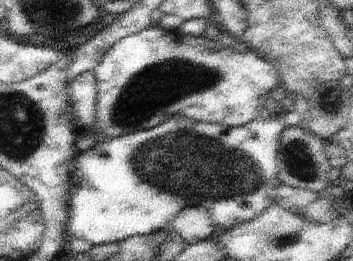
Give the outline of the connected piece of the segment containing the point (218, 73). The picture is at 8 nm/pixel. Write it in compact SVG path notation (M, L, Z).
M156 23L116 42L94 71L98 90L94 132L101 132L109 138L152 129L171 117L182 116L202 123L240 127L261 114L267 94L282 82L279 71L254 50L235 52L231 47L222 46L219 39L214 41L202 35L192 37L164 29Z

